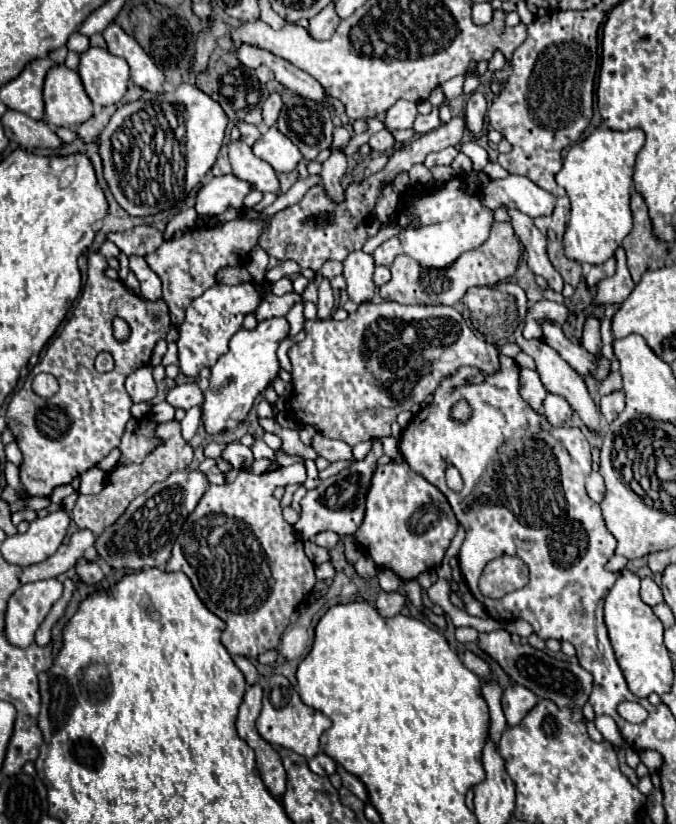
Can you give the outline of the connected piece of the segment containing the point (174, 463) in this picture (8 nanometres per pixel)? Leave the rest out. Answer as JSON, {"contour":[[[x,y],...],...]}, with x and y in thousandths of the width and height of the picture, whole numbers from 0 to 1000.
{"contour":[[[262,510],[238,515],[238,522],[232,522],[232,527],[238,527],[238,532],[244,532],[244,541],[235,541],[232,546],[226,546],[220,551],[220,556],[214,556],[214,561],[209,561],[203,566],[176,566],[167,573],[161,573],[155,592],[146,600],[114,604],[114,612],[105,621],[105,629],[117,641],[132,641],[132,643],[138,643],[141,650],[146,650],[158,638],[164,638],[185,621],[185,617],[197,609],[197,604],[203,604],[206,600],[220,595],[220,590],[226,590],[229,585],[244,583],[253,573],[274,570],[283,563],[286,546],[271,534]]]}

